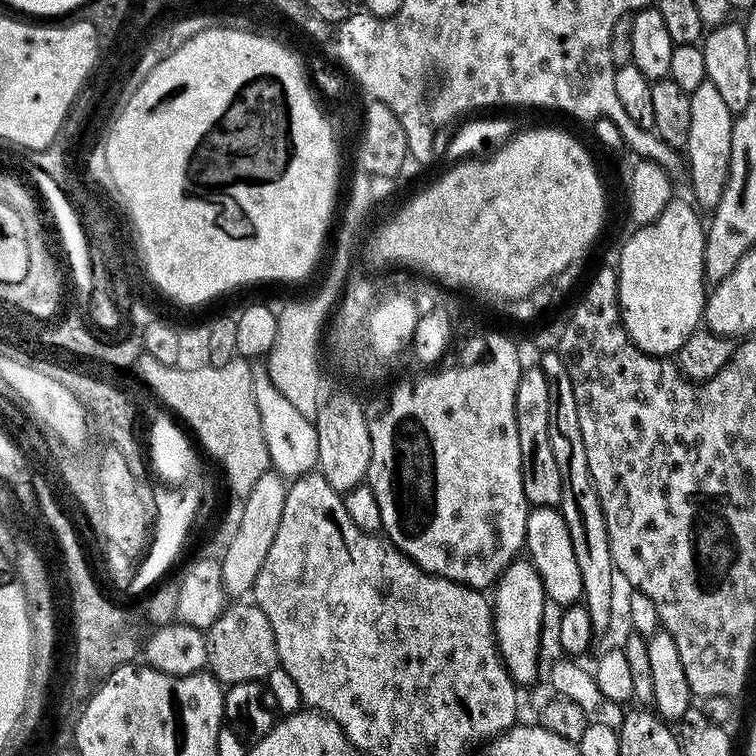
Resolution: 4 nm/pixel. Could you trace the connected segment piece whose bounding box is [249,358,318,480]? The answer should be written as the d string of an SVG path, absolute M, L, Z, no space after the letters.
M251 359L249 366L255 404L260 412L271 467L288 480L308 475L317 467L318 442L315 423L303 416L272 384L265 359Z

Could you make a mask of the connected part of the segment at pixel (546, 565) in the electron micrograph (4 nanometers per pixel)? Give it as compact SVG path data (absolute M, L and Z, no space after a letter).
M559 507L532 508L529 511L524 548L527 559L542 582L545 597L551 603L553 600L558 606L557 609L563 610L583 601L582 570L578 566L578 557L574 554L574 542L570 542L570 529L567 528Z

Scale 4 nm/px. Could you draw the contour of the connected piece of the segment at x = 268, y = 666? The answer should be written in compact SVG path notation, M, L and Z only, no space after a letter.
M232 602L225 607L220 616L206 629L207 671L229 686L236 683L263 681L270 670L278 667L274 630L270 630L270 618L254 602Z

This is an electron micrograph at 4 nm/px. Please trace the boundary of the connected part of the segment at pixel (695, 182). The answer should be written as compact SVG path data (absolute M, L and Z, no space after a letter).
M704 80L698 90L690 94L690 138L686 155L688 168L692 171L692 192L708 206L715 206L720 200L724 183L728 181L730 166L730 142L734 114L726 101L718 95L714 82Z

